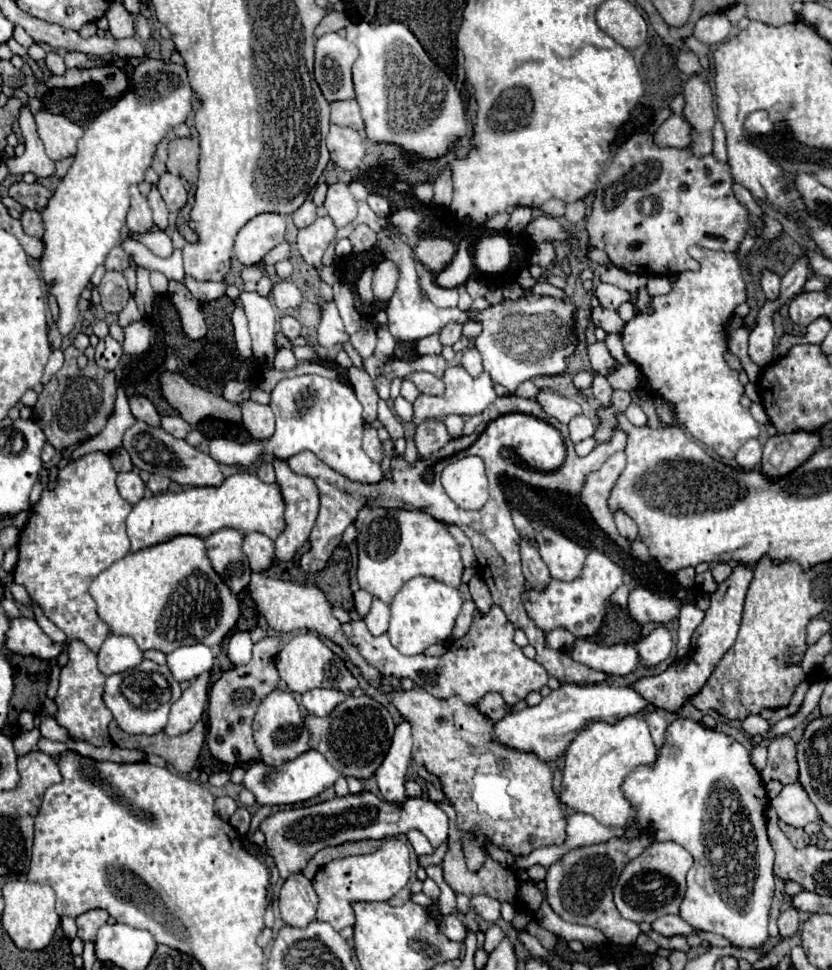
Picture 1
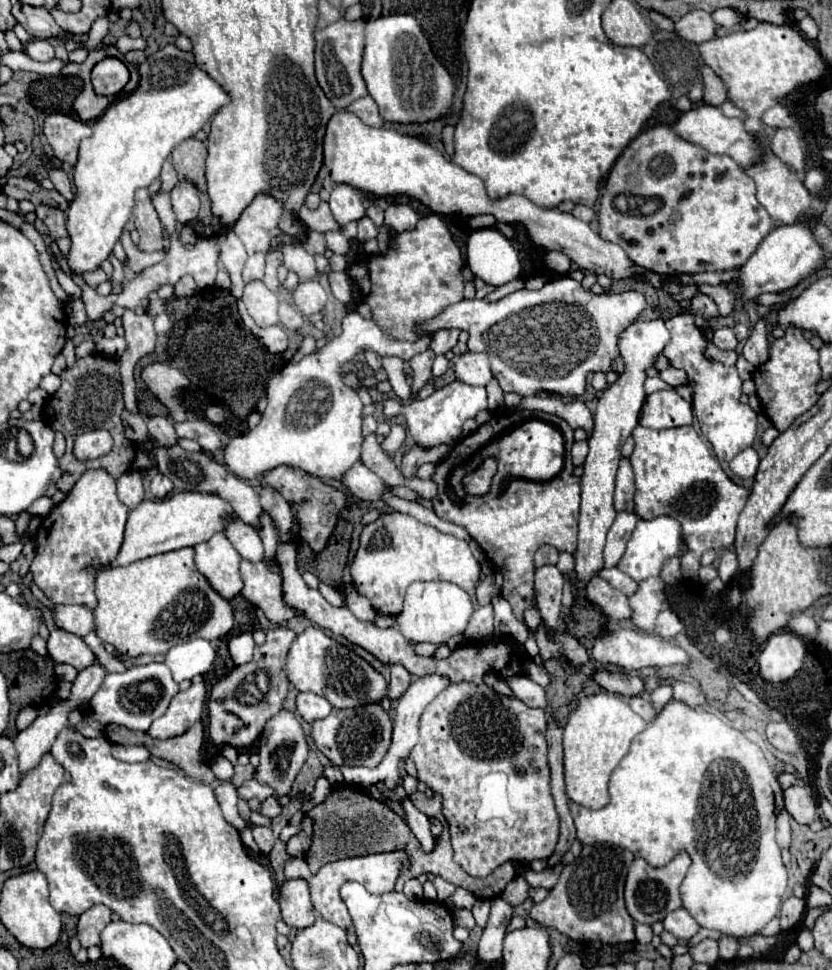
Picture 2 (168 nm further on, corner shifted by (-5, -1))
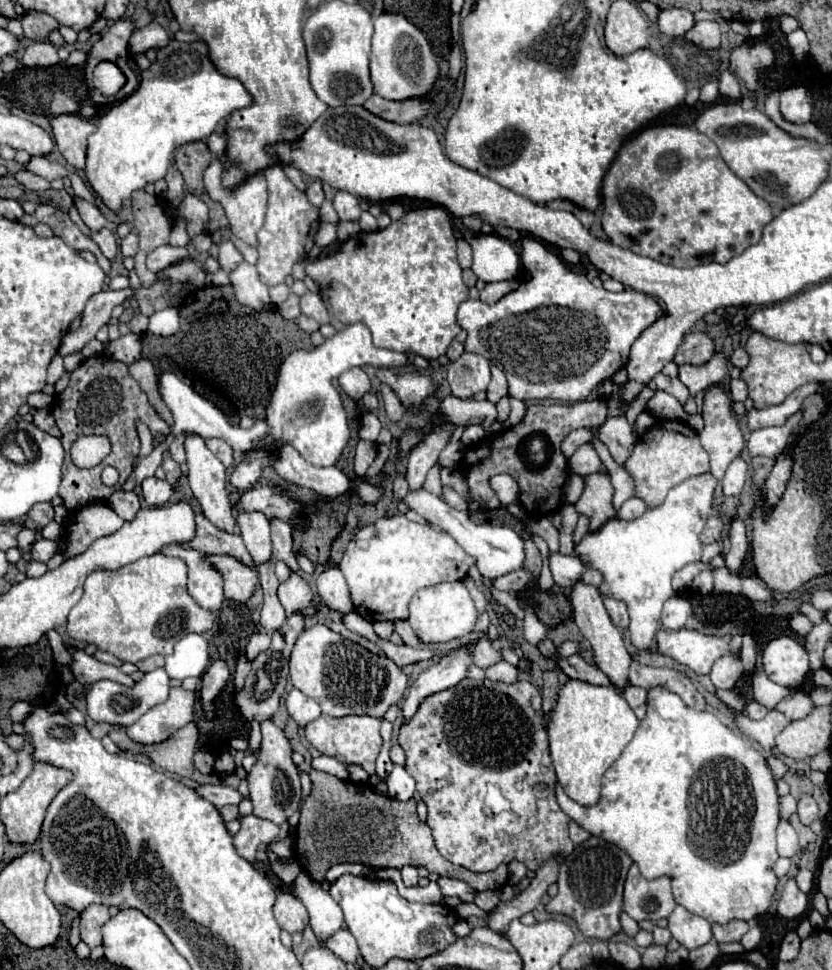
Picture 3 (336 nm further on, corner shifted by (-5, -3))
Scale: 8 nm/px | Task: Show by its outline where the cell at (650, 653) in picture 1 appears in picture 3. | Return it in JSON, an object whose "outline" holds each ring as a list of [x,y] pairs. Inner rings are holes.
{"outline":[[[673,596],[665,602],[663,614],[661,614],[661,626],[665,630],[681,630],[681,628],[685,628],[685,622],[689,616],[691,616],[689,600],[685,600],[681,596]]]}

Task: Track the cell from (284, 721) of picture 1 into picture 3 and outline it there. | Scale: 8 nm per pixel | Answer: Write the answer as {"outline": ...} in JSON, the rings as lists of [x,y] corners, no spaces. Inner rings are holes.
{"outline":[[[271,720],[261,722],[261,734],[263,744],[257,756],[257,762],[253,764],[247,780],[249,780],[249,800],[253,802],[253,814],[265,820],[271,820],[275,824],[285,824],[289,816],[299,808],[303,802],[301,798],[301,784],[299,784],[299,772],[293,764],[293,744],[285,736],[283,728],[273,724]]]}

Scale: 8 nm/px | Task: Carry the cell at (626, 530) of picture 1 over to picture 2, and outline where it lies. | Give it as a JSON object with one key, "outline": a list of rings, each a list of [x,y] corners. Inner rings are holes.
{"outline":[[[629,458],[619,460],[617,470],[617,486],[615,486],[615,510],[633,510],[633,492],[635,492],[635,480],[633,480],[633,468],[629,464]]]}

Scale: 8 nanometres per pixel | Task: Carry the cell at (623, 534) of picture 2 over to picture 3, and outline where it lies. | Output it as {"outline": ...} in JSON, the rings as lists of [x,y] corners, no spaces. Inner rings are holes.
{"outline":[[[633,496],[633,498],[629,498],[629,500],[619,508],[617,518],[619,518],[619,520],[635,520],[635,518],[643,516],[645,510],[647,510],[647,506],[643,504],[643,500]]]}

